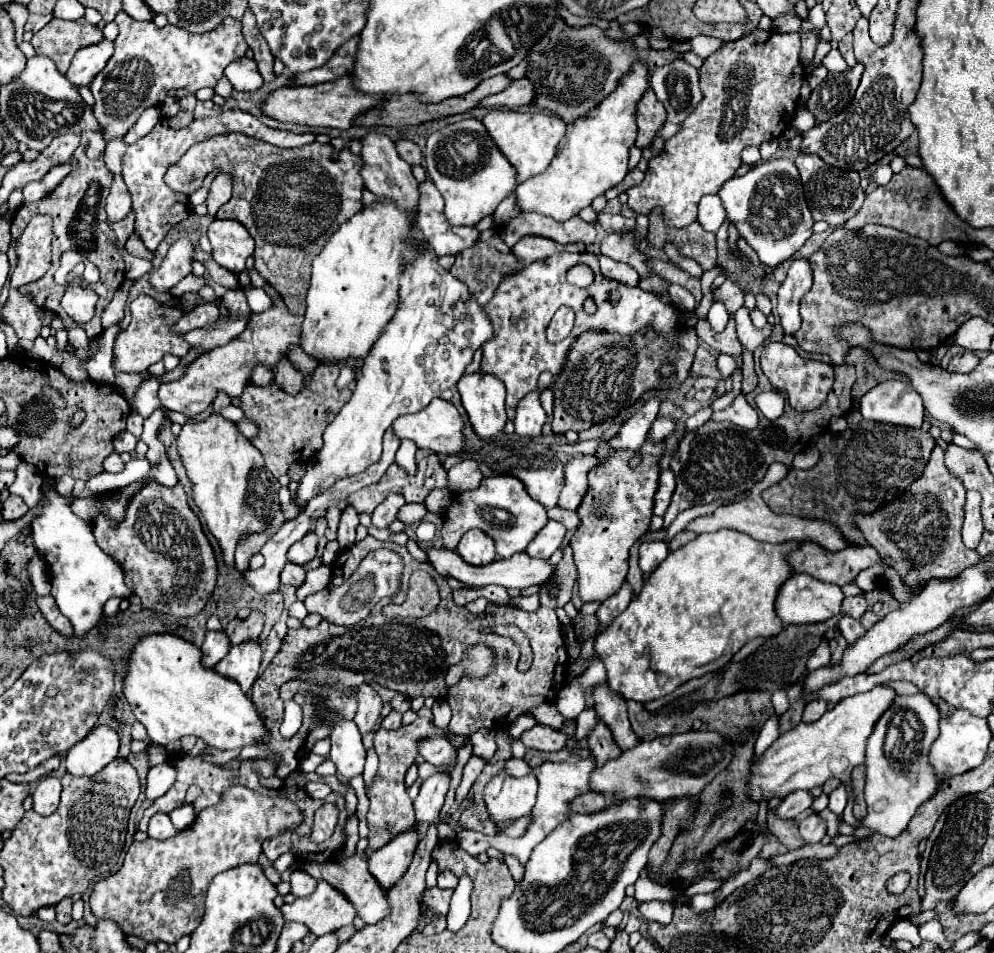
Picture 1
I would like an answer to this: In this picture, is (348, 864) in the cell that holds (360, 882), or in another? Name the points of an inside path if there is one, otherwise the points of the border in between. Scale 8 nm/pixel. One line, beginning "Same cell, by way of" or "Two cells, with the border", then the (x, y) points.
Same cell, by way of (357, 873)

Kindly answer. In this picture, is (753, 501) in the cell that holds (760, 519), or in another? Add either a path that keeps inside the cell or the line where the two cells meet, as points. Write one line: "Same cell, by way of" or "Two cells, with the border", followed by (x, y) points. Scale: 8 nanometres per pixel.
Same cell, by way of (758, 510)

